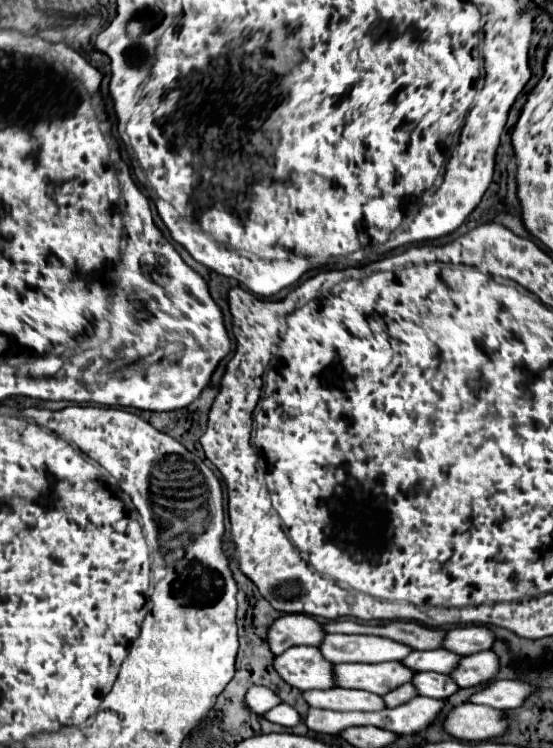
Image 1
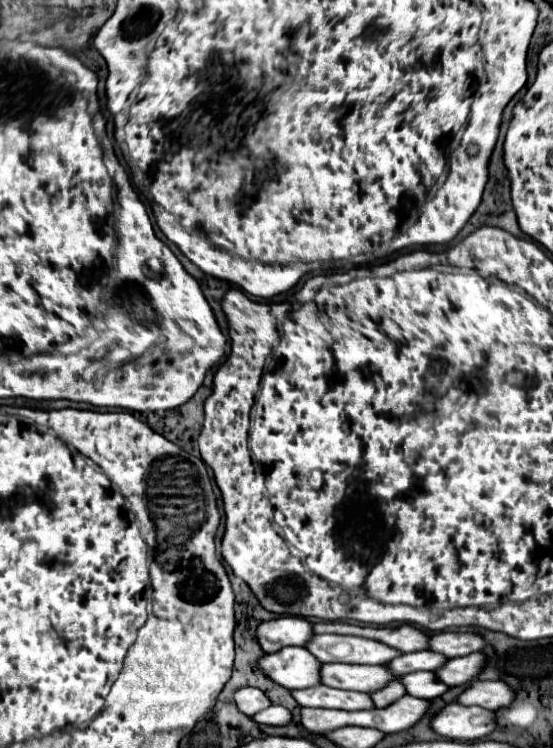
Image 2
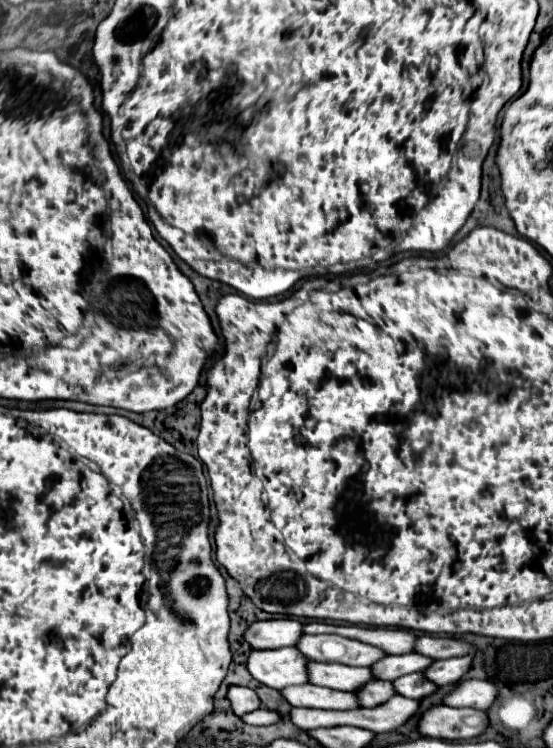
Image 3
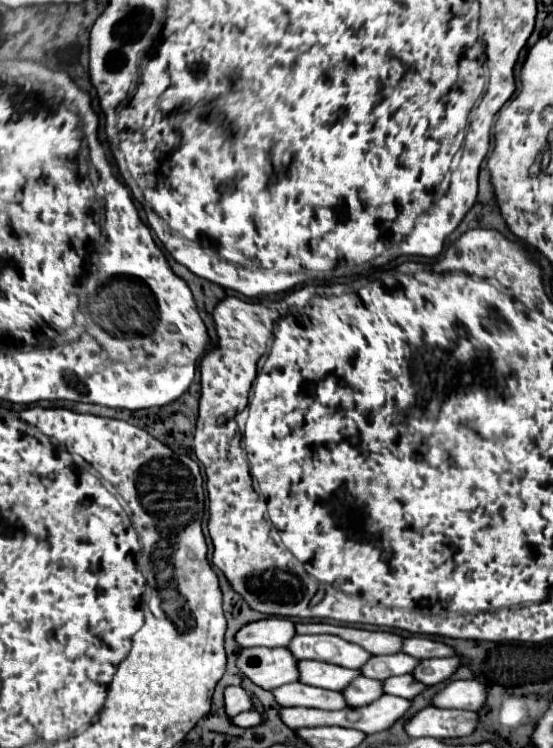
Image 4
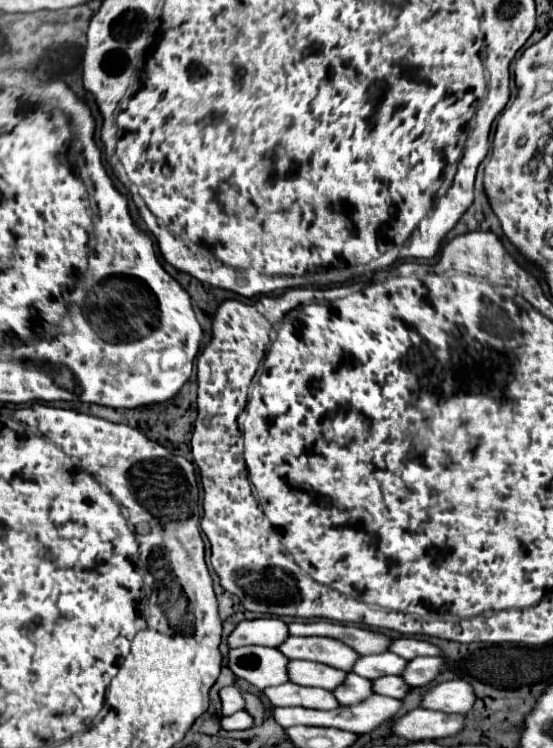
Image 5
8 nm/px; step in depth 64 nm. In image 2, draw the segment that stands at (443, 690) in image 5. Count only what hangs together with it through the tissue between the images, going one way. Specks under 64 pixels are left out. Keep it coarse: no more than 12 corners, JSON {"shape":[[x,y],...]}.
{"shape":[[474,680],[458,698],[492,712],[508,708],[516,692],[506,682]]}

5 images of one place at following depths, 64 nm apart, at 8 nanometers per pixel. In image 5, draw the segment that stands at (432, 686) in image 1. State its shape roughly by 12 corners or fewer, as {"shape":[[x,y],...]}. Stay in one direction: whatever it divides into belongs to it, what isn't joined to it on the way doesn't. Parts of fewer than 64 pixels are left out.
{"shape":[[400,676],[374,680],[376,694],[400,698],[412,690]]}

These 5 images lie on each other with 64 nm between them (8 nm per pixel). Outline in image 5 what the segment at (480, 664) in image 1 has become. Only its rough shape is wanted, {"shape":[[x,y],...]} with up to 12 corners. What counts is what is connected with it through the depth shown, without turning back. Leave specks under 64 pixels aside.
{"shape":[[414,658],[402,678],[410,686],[428,686],[448,660]]}

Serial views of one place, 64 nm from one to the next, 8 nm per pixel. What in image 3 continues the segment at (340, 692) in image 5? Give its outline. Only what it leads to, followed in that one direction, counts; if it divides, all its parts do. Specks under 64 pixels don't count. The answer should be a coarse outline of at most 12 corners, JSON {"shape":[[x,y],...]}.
{"shape":[[374,680],[360,688],[360,704],[376,708],[392,698],[392,682]]}

